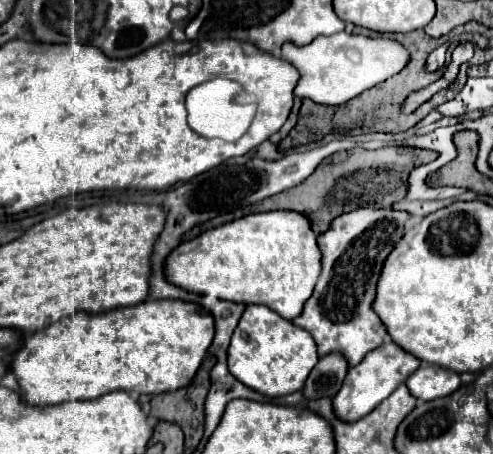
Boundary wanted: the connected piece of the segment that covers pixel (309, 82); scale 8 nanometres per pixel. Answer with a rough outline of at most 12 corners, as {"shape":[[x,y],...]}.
{"shape":[[344,31],[280,57],[294,95],[342,105],[396,75],[408,51]]}

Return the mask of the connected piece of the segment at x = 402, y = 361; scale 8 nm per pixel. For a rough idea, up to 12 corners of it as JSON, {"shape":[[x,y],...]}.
{"shape":[[392,341],[348,369],[332,407],[346,423],[386,399],[420,361]]}

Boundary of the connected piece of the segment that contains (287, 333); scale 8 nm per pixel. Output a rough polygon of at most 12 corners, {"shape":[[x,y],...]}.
{"shape":[[264,305],[246,307],[228,371],[264,397],[302,389],[316,343]]}

